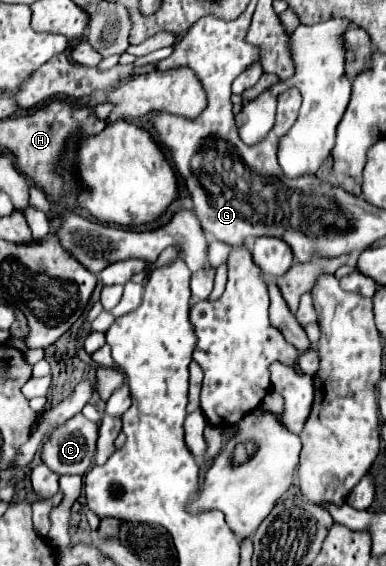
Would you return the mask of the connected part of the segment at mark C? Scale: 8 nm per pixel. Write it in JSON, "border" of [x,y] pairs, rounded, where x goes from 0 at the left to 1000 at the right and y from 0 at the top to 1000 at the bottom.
{"border":[[[205,730],[127,769],[106,811],[153,839],[220,839],[246,804],[246,779],[251,751]]]}

